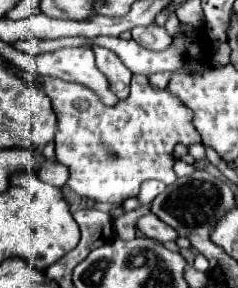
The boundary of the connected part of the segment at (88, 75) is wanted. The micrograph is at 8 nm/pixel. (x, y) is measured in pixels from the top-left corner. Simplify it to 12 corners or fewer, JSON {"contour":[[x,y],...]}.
{"contour":[[92,49],[36,55],[38,75],[80,83],[104,105],[118,99],[98,71]]}

